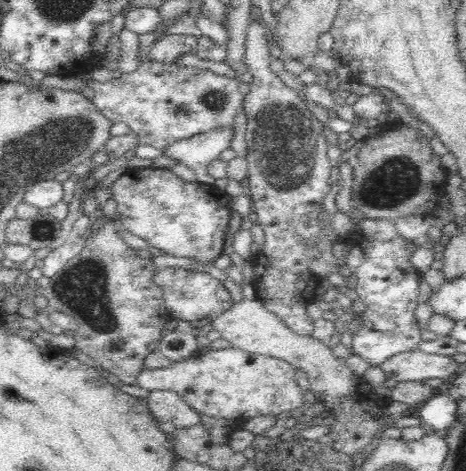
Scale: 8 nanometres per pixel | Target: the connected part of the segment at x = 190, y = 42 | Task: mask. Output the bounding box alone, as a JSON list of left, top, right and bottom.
[148,34,198,64]

